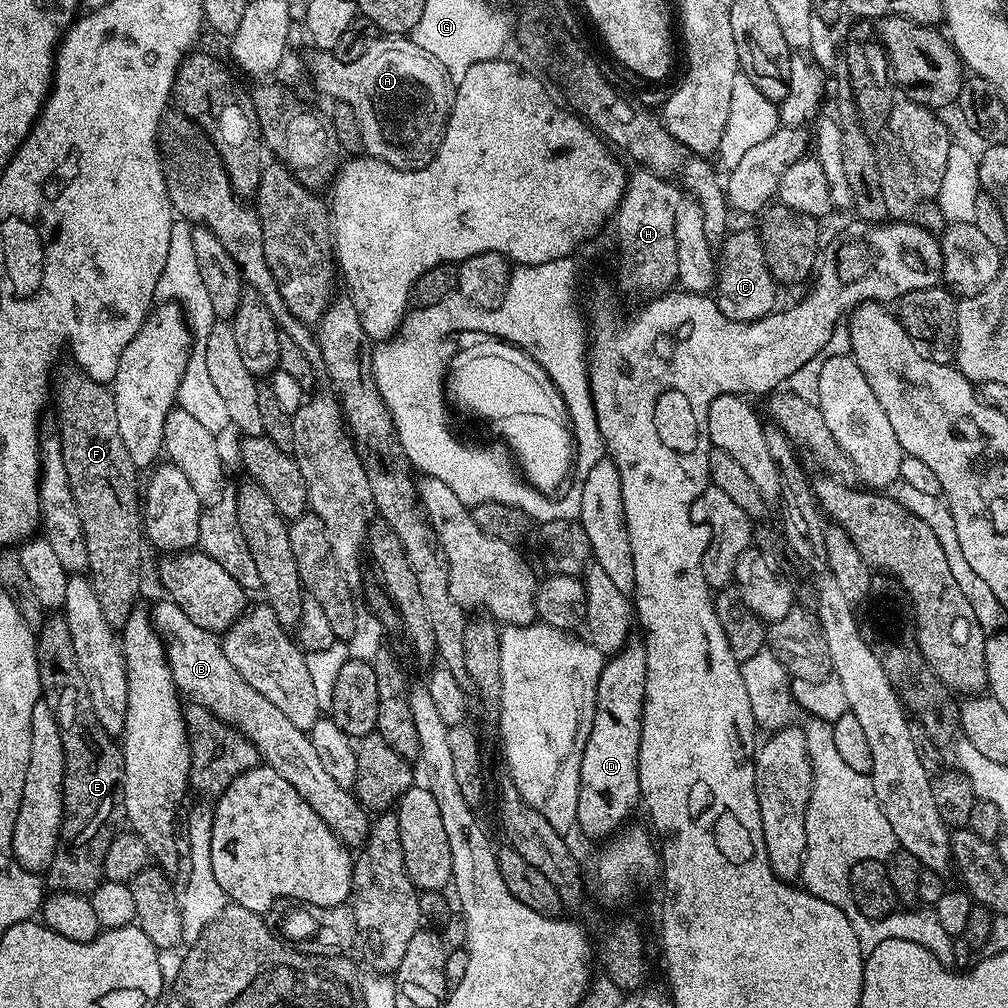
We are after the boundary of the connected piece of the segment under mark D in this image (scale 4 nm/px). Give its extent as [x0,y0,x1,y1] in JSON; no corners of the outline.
[575,642,647,841]

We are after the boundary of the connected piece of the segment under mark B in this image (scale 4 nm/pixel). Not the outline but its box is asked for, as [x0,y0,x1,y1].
[150,598,370,846]

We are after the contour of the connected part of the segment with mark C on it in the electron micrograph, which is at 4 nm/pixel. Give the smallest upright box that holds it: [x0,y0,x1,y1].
[714,228,778,322]

